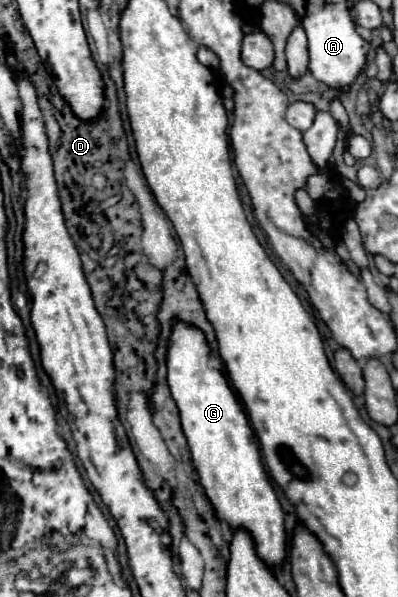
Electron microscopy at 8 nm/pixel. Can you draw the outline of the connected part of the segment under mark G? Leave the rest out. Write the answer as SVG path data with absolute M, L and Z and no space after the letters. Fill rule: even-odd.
M178 321L174 323L170 343L168 385L178 405L182 429L204 493L220 521L228 523L232 531L244 529L250 533L256 555L274 571L286 559L284 513L262 467L254 431L224 375L208 367L210 349L204 333L194 325Z

